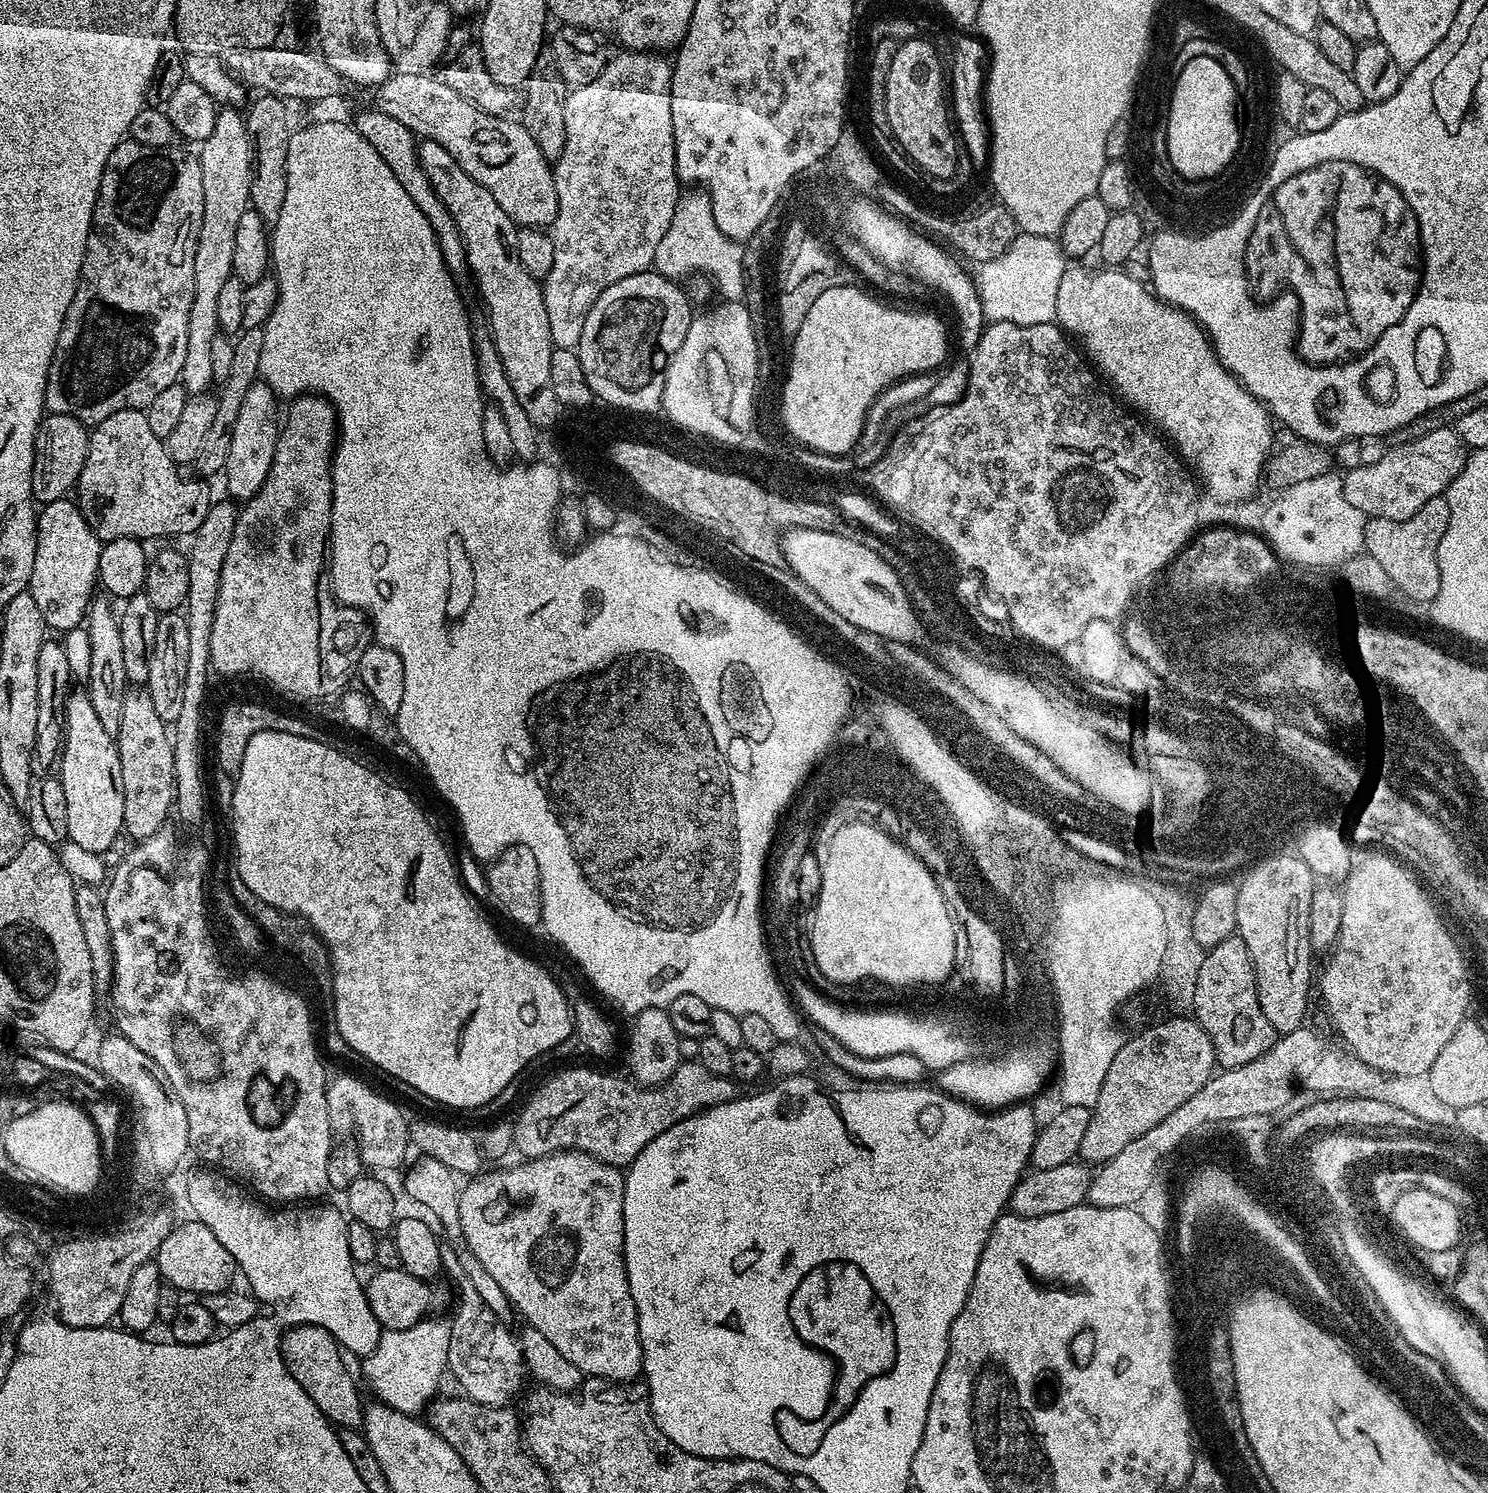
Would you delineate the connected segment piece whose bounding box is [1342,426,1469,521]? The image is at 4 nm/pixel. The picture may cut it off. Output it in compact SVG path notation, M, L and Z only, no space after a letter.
M1455 427L1430 430L1426 438L1389 447L1385 456L1360 464L1343 473L1343 493L1350 506L1362 510L1369 518L1405 521L1436 496L1447 493L1450 482L1460 473L1469 449L1456 433Z

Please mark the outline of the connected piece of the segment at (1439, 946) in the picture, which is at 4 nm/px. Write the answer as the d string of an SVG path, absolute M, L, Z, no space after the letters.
M1364 856L1356 865L1352 864L1343 877L1344 892L1342 891L1342 926L1336 943L1327 953L1328 961L1324 969L1318 972L1318 996L1324 999L1328 1007L1328 1016L1334 1027L1340 1031L1339 1039L1357 1056L1363 1064L1370 1065L1377 1073L1387 1076L1404 1076L1410 1074L1427 1075L1430 1066L1434 1066L1434 1058L1438 1058L1438 1050L1450 1042L1454 1030L1469 1015L1468 1003L1472 1000L1472 984L1468 981L1468 964L1464 961L1464 952L1458 941L1452 937L1452 932L1440 921L1434 905L1428 901L1426 893L1420 889L1420 884L1399 864L1388 856Z

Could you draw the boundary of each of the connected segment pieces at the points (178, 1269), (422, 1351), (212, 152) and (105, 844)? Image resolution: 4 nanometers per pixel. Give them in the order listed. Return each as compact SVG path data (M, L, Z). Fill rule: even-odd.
M188 1218L185 1224L177 1223L172 1233L162 1242L156 1251L154 1263L160 1267L165 1285L173 1284L180 1292L193 1292L193 1297L203 1298L210 1294L229 1291L233 1287L232 1279L238 1276L236 1259L214 1238L214 1230L200 1220Z
M425 1318L417 1325L401 1331L385 1331L381 1346L363 1360L362 1372L381 1403L400 1413L421 1415L435 1399L438 1386L448 1370L450 1326L440 1320Z
M224 106L216 113L214 134L199 145L198 159L202 170L202 226L198 230L198 242L194 250L194 302L190 302L190 330L186 334L186 362L182 362L179 383L188 394L204 394L213 387L213 341L221 335L218 322L218 294L226 280L233 276L234 234L238 231L238 222L242 214L249 211L250 180L252 172L252 142L248 136L247 122L243 111L235 112L235 107Z
M69 691L64 707L64 756L60 759L58 779L66 790L68 840L99 854L117 843L122 836L123 786L119 750L113 733L107 732L90 706L87 691Z

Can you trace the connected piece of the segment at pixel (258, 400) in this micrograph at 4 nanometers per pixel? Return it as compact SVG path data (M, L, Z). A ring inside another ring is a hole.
M255 382L246 392L246 396L239 407L238 418L234 421L233 438L230 441L229 454L226 455L225 466L222 471L222 479L228 487L227 495L236 502L247 502L262 490L262 482L266 482L266 474L270 474L270 462L274 462L274 450L276 438L280 435L282 427L282 408L278 405L278 397L269 384Z

